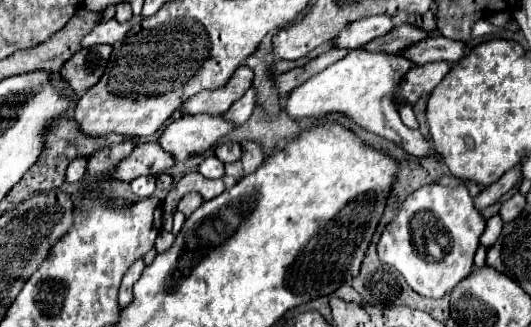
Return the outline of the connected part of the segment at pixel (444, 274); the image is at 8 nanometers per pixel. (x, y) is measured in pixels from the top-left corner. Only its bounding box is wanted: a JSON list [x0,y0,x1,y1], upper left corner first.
[378,184,486,298]

